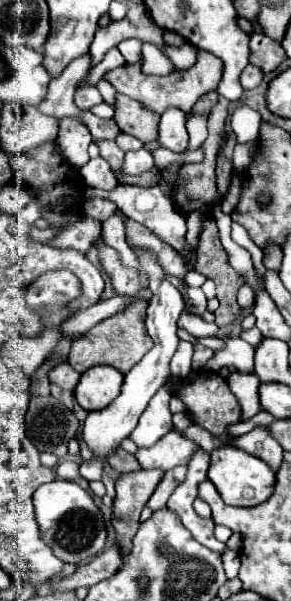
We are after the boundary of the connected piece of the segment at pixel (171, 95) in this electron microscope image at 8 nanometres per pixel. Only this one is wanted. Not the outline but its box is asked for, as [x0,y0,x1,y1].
[103,52,223,112]

